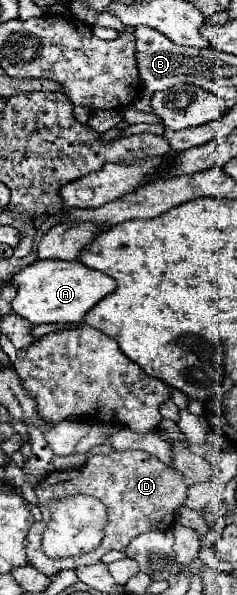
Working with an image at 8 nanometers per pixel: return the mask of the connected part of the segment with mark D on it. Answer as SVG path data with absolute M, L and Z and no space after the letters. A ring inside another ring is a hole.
M139 450L113 452L113 454L105 454L105 456L93 454L83 468L59 472L57 476L59 476L59 480L51 480L51 482L45 480L37 488L37 496L41 500L41 510L45 516L41 522L31 526L29 538L27 538L29 540L29 544L27 544L29 562L47 576L61 572L65 568L77 568L81 564L97 564L101 560L101 556L109 550L123 552L135 536L149 532L149 528L151 530L167 530L173 524L179 508L183 506L183 502L187 498L187 482L183 482L183 476L177 470L167 468L155 456L149 456ZM71 494L89 494L107 506L105 538L101 540L101 544L95 550L91 550L85 556L53 560L41 552L41 534L45 530L45 522L49 522L49 504L53 500L61 500Z

